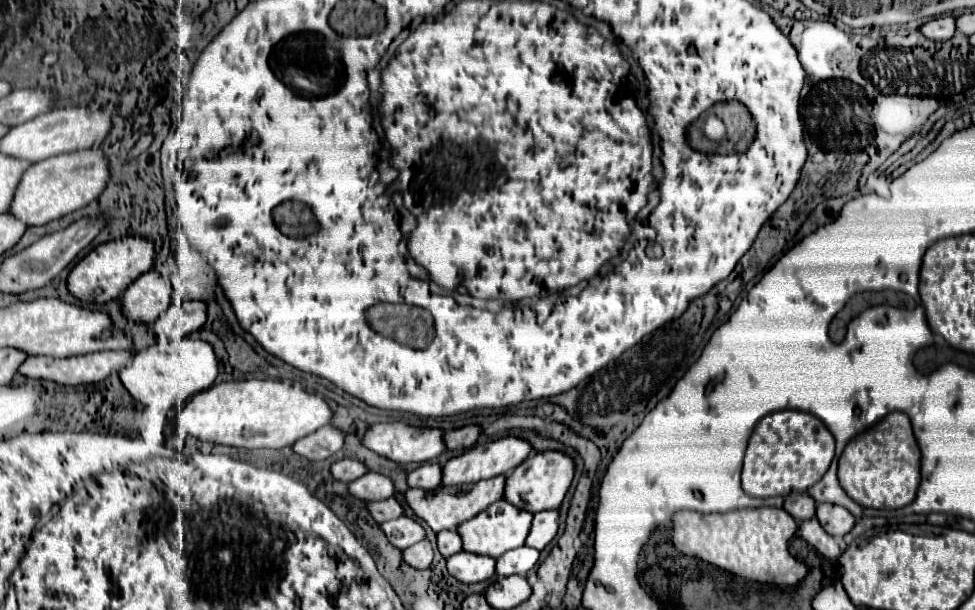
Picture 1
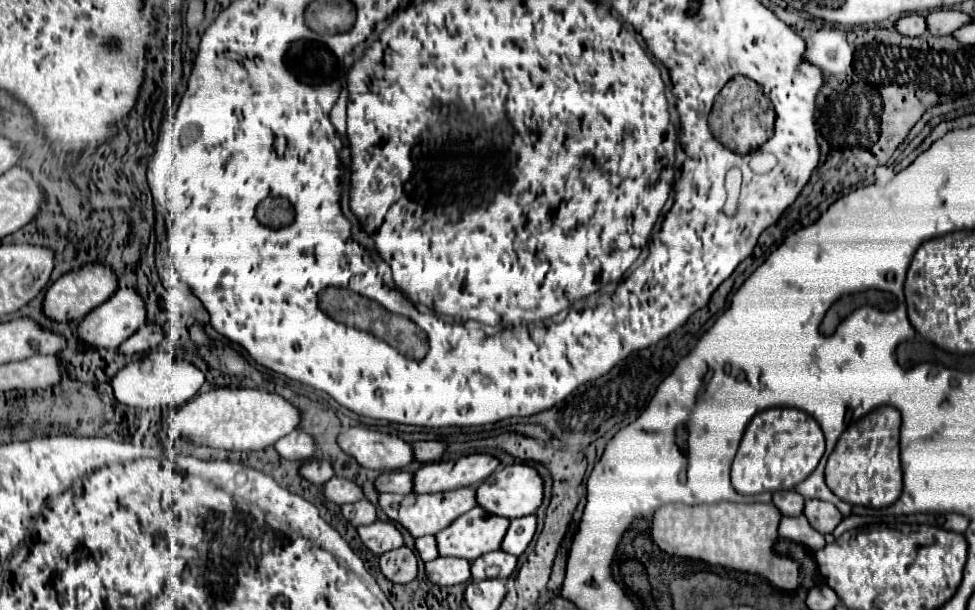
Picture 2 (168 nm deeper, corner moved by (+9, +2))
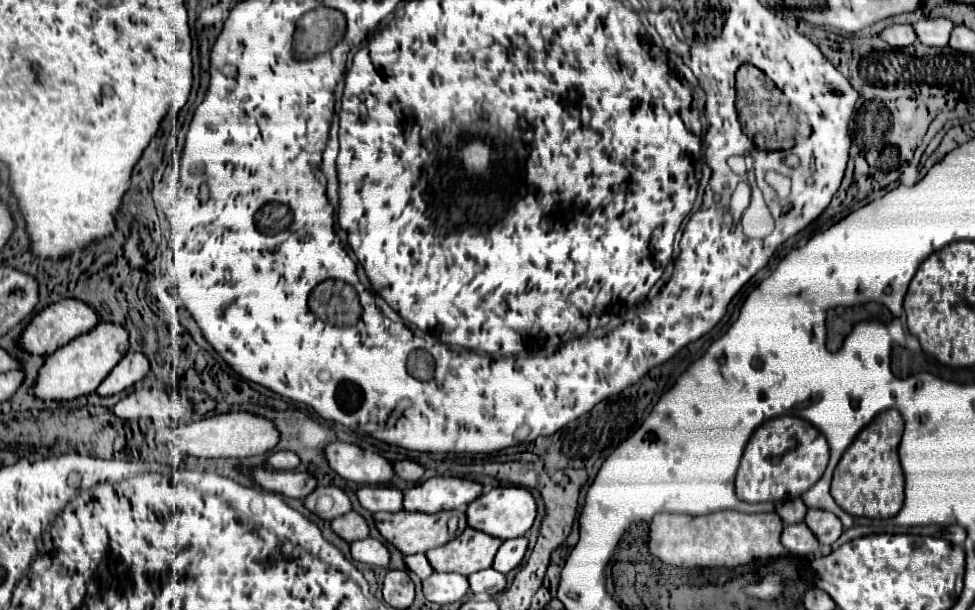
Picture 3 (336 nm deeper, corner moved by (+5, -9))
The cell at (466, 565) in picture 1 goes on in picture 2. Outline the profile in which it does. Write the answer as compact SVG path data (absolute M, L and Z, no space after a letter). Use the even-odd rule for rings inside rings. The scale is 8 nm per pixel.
M437 557L435 561L425 563L425 573L427 579L439 587L451 587L471 579L469 561L455 557Z

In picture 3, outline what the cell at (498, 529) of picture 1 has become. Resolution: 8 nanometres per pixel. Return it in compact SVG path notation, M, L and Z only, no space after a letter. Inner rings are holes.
M465 528L455 540L427 552L427 560L435 572L457 572L469 576L473 572L491 568L501 544L503 540L495 536L487 536L475 528Z

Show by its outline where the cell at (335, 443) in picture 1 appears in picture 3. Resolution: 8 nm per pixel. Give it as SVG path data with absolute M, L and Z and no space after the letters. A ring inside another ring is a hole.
M277 450L275 454L269 456L267 464L273 468L273 470L295 470L299 466L299 456L291 450Z

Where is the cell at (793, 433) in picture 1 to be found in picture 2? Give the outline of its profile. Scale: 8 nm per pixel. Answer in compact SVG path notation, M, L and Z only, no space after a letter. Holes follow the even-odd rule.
M765 409L747 425L731 467L731 485L743 495L793 489L807 479L825 453L825 437L819 423L799 409Z

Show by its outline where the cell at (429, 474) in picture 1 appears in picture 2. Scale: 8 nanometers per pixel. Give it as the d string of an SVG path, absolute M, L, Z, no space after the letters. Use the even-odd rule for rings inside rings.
M385 471L375 479L375 491L407 495L413 491L413 475L407 471Z

